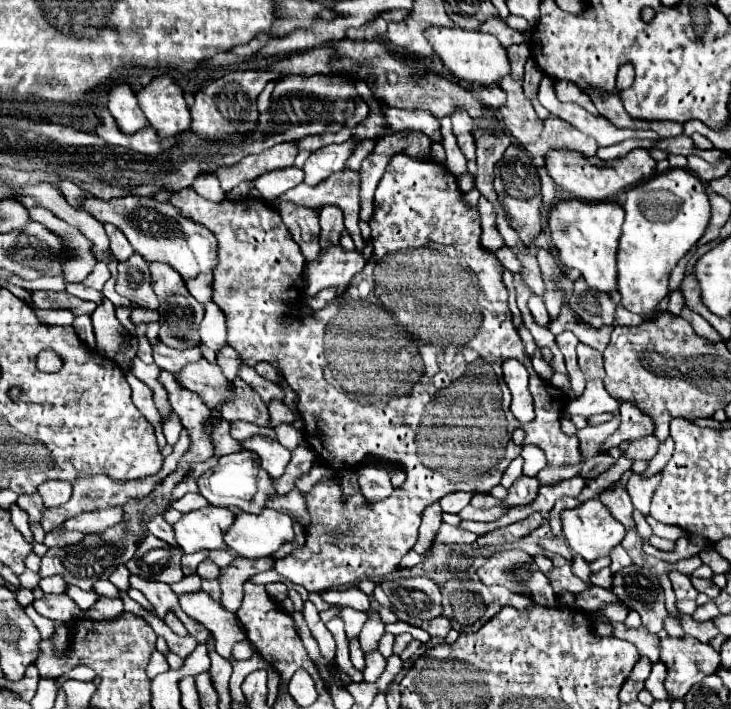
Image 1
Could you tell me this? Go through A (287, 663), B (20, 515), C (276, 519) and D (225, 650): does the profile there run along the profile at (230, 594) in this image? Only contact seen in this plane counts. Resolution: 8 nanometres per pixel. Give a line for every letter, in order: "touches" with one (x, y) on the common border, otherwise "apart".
A: touches (243, 594)
B: apart
C: touches (253, 558)
D: touches (227, 609)

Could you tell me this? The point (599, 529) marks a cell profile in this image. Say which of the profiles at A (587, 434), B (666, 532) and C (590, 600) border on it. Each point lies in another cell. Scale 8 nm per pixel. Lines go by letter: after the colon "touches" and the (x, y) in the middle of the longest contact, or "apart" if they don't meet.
A: apart
B: apart
C: apart

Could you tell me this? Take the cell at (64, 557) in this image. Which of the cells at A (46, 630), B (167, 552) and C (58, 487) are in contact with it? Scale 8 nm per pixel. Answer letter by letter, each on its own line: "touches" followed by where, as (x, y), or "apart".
A: apart
B: touches (136, 549)
C: apart

